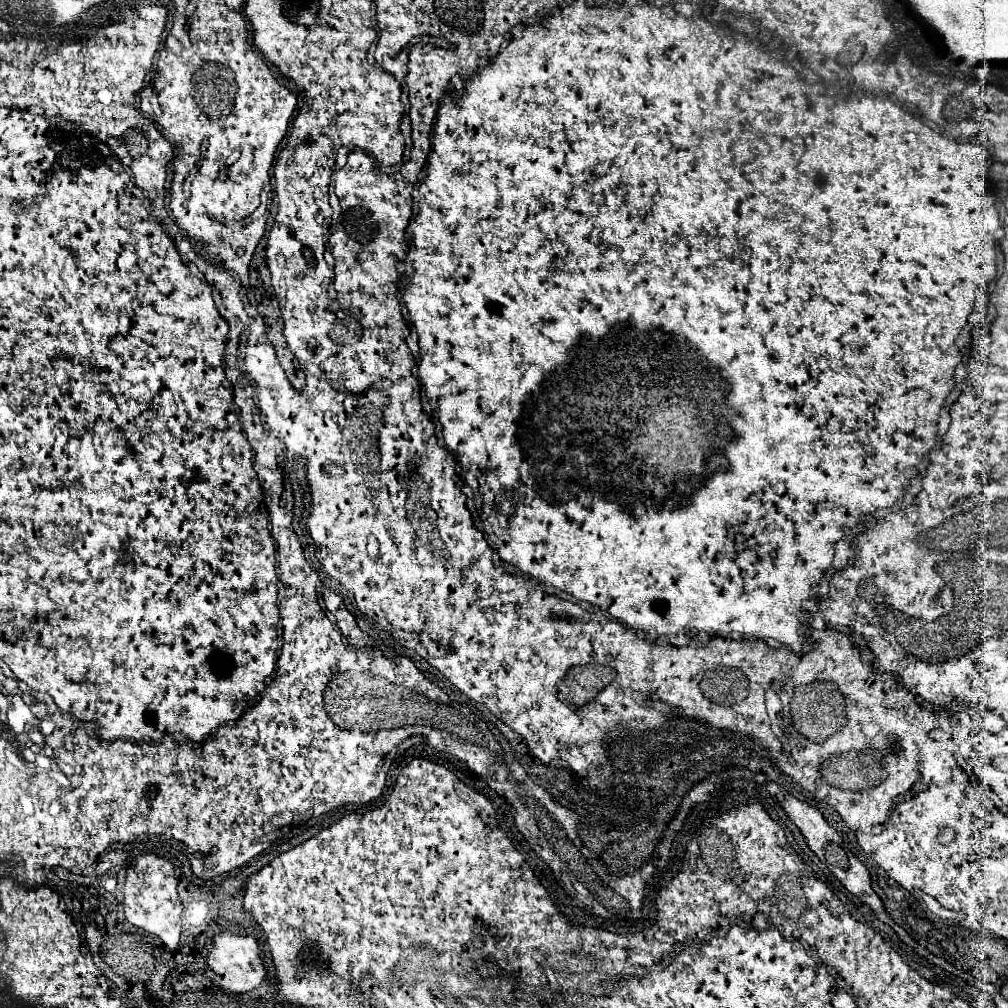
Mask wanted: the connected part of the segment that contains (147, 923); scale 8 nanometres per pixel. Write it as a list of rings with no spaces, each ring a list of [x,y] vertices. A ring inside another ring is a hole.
[[[141,855],[127,871],[123,897],[123,913],[131,925],[157,935],[171,951],[177,949],[177,911],[183,911],[183,905],[177,895],[175,867],[167,859],[157,855]]]

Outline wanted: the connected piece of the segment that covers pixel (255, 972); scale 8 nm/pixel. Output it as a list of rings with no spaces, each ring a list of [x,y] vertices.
[[[219,931],[213,935],[211,971],[215,973],[215,979],[211,981],[211,985],[221,987],[221,989],[231,991],[231,993],[252,991],[267,978],[267,970],[261,961],[260,950],[255,937],[233,933],[233,931]]]

